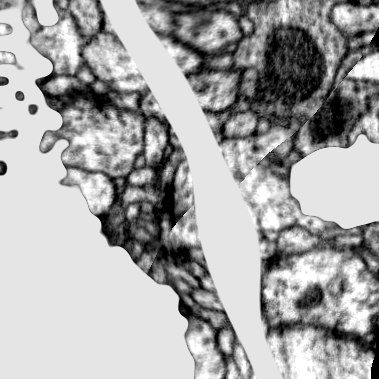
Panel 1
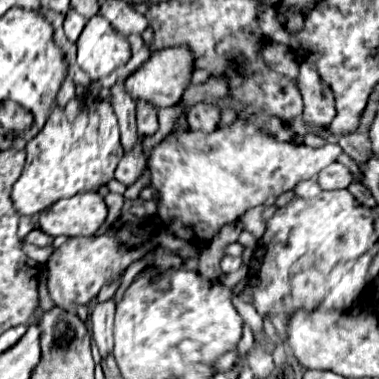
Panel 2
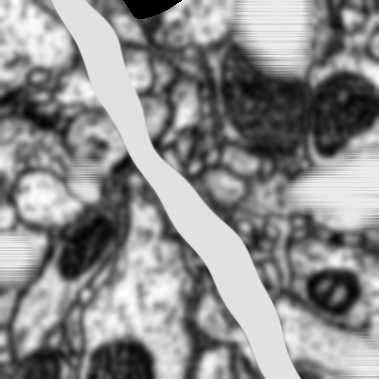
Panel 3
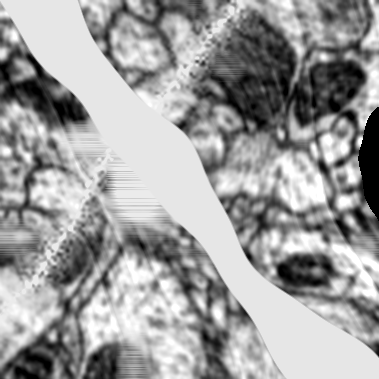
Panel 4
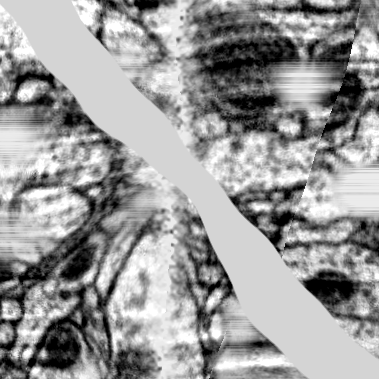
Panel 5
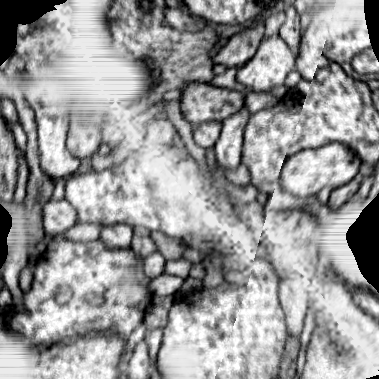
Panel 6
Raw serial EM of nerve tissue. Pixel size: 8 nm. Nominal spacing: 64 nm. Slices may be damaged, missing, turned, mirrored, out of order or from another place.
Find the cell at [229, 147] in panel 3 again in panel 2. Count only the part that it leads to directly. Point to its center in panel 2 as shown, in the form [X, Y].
[202, 118]

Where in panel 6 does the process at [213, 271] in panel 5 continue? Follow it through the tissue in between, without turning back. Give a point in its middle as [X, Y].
[162, 285]

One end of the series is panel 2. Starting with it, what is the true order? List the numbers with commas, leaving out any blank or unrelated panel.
2, 6, 1, 5, 4, 3

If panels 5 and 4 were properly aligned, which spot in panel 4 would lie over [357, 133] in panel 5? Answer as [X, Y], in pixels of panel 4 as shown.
[335, 121]

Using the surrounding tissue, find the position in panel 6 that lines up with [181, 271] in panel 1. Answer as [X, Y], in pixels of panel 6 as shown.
[188, 259]

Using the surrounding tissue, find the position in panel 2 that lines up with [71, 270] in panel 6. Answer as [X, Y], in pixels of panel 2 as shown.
[331, 221]

